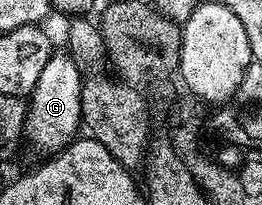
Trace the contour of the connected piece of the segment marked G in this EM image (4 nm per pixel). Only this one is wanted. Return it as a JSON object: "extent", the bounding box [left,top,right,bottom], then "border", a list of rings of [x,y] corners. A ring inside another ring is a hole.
{"extent":[23,52,84,156],"border":[[[67,52],[52,53],[49,64],[41,68],[41,76],[29,95],[27,123],[23,126],[26,145],[31,145],[37,153],[43,154],[39,156],[58,154],[66,146],[70,146],[80,133],[83,121],[81,96],[84,79],[81,67]]]}

